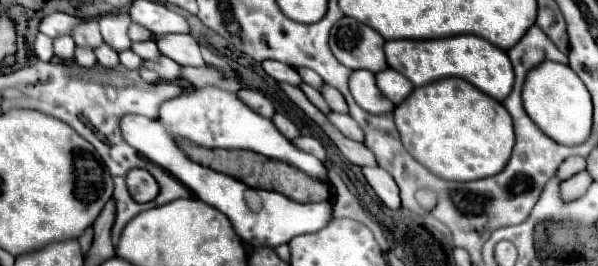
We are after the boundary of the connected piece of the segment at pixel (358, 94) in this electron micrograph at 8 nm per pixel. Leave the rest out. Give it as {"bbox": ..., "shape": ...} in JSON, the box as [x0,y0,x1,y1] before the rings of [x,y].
{"bbox":[349,71,395,113],"shape":[[[353,71],[349,79],[349,89],[355,103],[369,113],[389,113],[395,105],[379,91],[375,83],[375,73],[371,71]]]}

